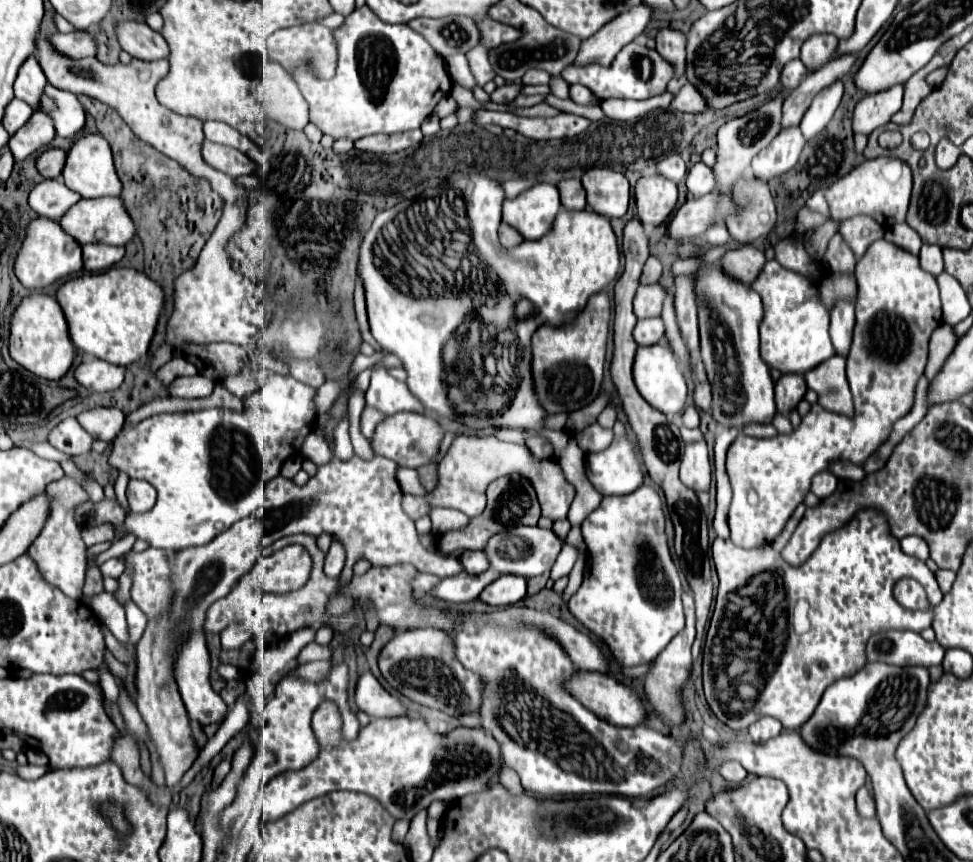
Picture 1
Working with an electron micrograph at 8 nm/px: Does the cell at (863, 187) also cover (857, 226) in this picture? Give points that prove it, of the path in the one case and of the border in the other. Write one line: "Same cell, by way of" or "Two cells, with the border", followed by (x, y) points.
Two cells, with the border (841, 222), (858, 215), (867, 215), (874, 218), (886, 229)

